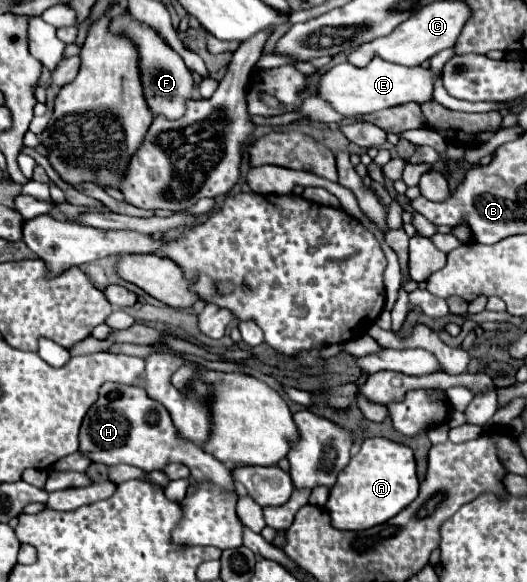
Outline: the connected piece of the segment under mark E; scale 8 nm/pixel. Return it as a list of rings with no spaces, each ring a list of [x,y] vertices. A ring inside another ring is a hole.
[[[444,49],[442,53],[432,57],[430,69],[424,67],[404,67],[396,63],[388,63],[380,57],[374,57],[364,69],[358,69],[350,63],[340,63],[322,75],[322,83],[318,89],[318,97],[326,99],[338,113],[346,117],[356,117],[364,113],[374,113],[380,109],[404,105],[404,103],[426,103],[432,99],[434,81],[442,77],[444,63],[454,55],[454,49]]]

